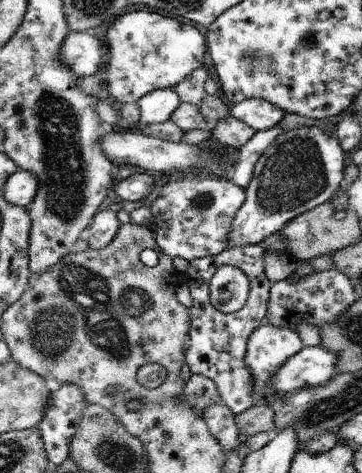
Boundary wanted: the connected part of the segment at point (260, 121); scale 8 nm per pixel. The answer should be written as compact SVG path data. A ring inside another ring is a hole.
M253 98L230 105L230 115L245 121L255 131L263 131L278 126L285 111L269 101Z

